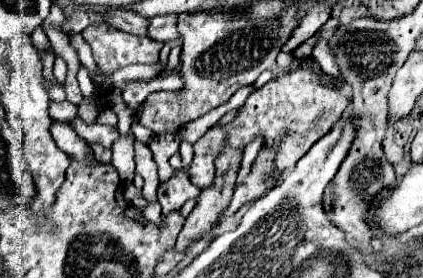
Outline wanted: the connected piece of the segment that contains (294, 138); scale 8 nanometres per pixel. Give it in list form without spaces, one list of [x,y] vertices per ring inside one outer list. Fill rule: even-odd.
[[[299,68],[293,70],[273,82],[267,82],[263,88],[253,92],[247,102],[237,110],[235,118],[227,124],[215,124],[207,130],[203,138],[199,138],[193,148],[193,162],[187,170],[189,180],[199,188],[209,188],[215,184],[215,160],[229,144],[237,150],[243,150],[253,138],[263,136],[263,144],[275,150],[275,170],[273,176],[285,176],[291,172],[295,162],[307,154],[307,148],[315,144],[321,136],[325,136],[335,120],[349,106],[349,98],[343,94],[343,82],[333,76],[325,76],[331,84],[325,84],[321,74],[315,68]]]

